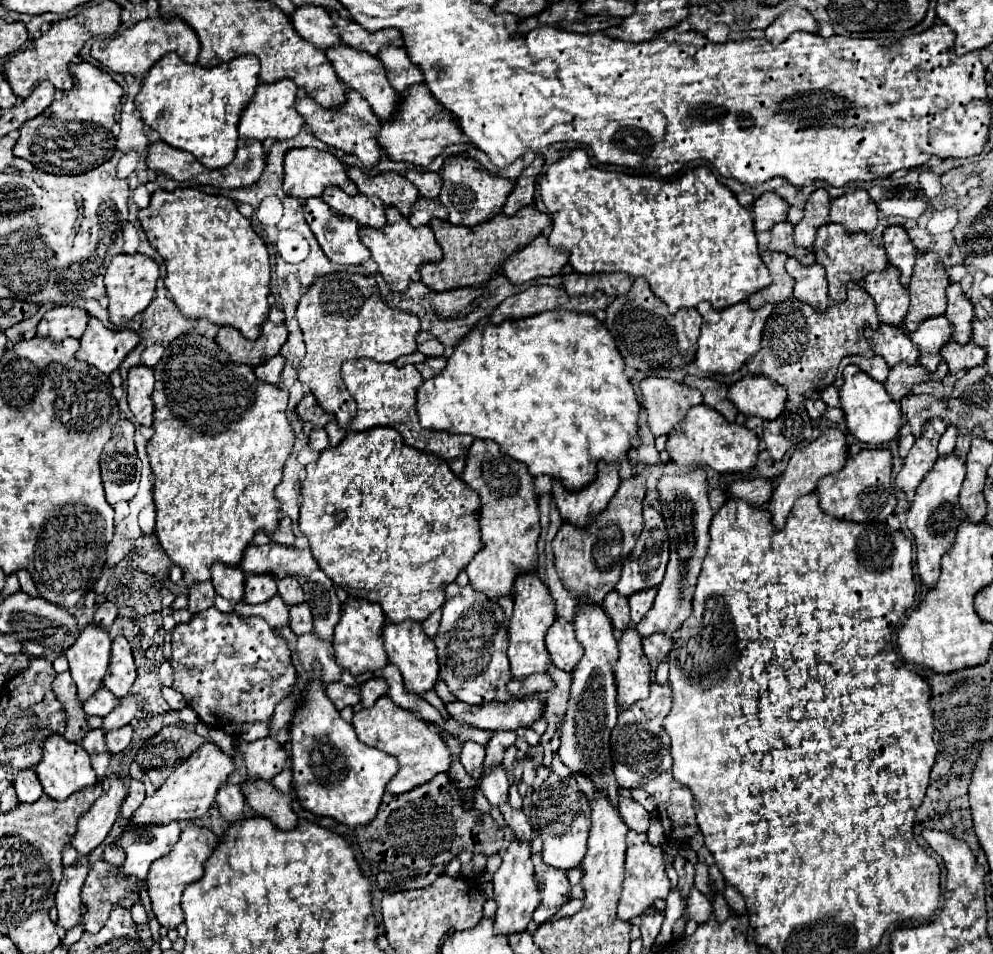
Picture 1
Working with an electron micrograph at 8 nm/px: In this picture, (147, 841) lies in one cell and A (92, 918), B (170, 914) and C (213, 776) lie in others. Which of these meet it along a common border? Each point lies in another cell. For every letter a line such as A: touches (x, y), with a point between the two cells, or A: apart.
A: touches (129, 875)
B: touches (162, 856)
C: touches (152, 825)

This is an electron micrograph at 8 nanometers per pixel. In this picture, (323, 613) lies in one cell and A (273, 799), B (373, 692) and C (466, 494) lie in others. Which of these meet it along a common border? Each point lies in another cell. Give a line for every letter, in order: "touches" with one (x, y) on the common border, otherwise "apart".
A: apart
B: apart
C: touches (321, 566)

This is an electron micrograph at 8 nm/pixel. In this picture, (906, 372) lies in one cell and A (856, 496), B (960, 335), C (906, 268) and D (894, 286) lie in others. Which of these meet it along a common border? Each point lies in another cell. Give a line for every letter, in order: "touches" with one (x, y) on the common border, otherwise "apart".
A: apart
B: apart
C: apart
D: apart

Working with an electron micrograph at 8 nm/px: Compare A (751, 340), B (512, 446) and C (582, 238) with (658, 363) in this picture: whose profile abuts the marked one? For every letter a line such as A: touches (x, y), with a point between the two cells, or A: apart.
A: touches (699, 333)
B: touches (615, 343)
C: touches (661, 298)

